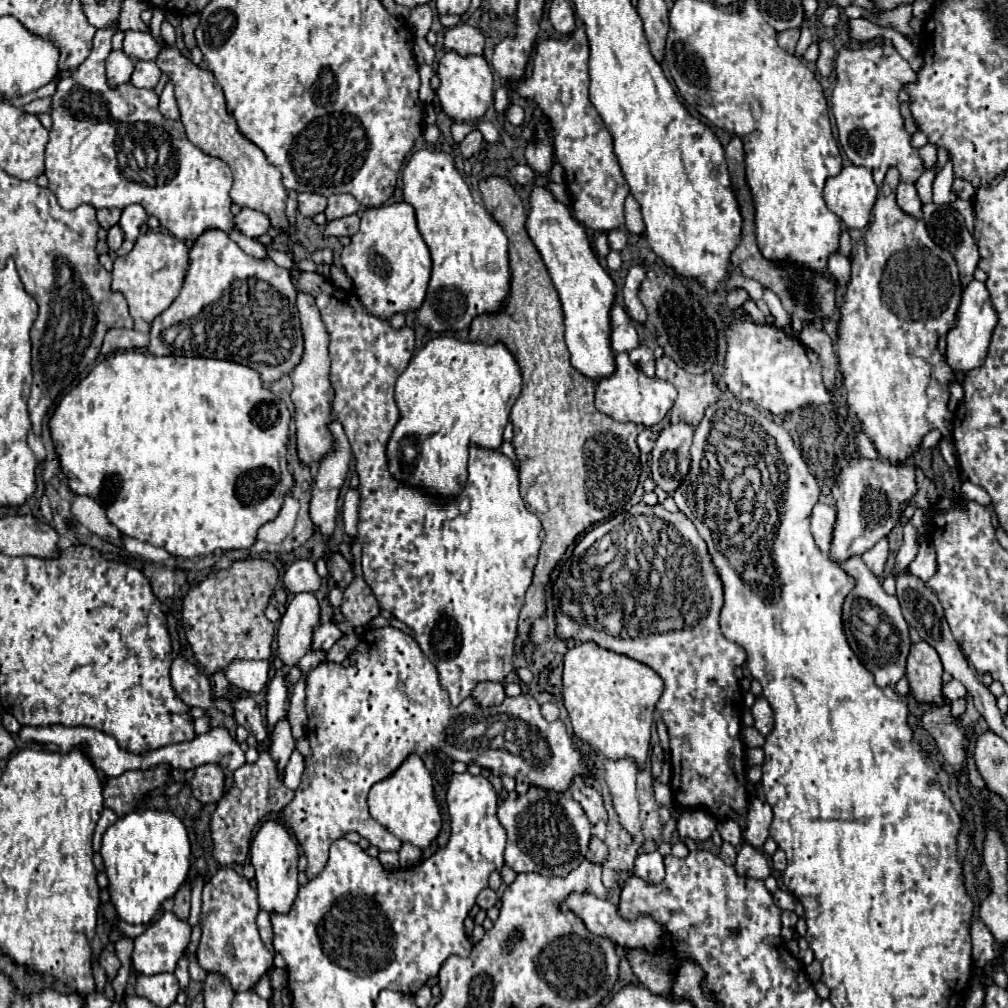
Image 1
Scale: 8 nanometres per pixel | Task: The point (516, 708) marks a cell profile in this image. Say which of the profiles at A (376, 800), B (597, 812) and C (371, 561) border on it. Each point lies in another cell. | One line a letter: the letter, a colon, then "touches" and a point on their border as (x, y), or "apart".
A: touches (379, 781)
B: touches (575, 776)
C: touches (438, 675)

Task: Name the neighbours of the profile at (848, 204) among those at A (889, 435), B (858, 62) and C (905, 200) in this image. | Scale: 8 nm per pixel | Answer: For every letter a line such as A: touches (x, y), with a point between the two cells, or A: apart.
A: touches (873, 208)
B: touches (869, 171)
C: apart

